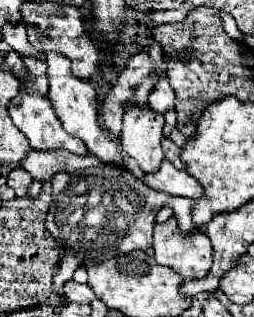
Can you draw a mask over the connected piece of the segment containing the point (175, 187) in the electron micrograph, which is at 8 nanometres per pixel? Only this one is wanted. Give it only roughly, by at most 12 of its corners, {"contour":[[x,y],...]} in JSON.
{"contour":[[167,160],[145,184],[153,190],[199,198],[201,184]]}

